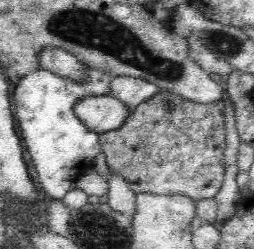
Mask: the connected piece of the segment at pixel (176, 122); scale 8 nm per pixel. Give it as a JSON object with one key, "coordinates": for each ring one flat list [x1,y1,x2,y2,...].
{"coordinates":[[160,90,152,98,136,106,130,118,119,129,99,133,101,151,111,172,121,176,134,193,186,193,194,201,218,197,224,182,226,139,224,132,224,102,202,104]]}

